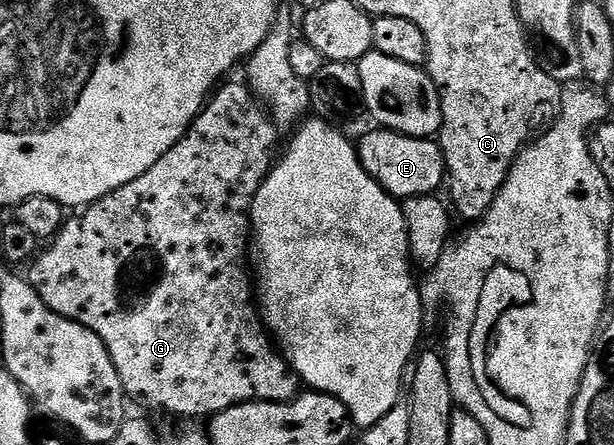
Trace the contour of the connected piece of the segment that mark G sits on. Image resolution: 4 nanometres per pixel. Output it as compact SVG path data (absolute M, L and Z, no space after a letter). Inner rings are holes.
M229 83L218 86L211 98L206 102L202 112L189 127L188 133L143 177L115 189L99 201L90 203L80 212L81 219L66 218L61 232L53 236L51 245L40 252L32 260L27 272L29 284L43 297L43 301L55 313L81 323L91 329L103 341L115 369L119 373L119 381L123 381L123 389L130 400L145 399L149 407L158 407L161 411L170 411L173 415L186 415L189 419L201 419L226 411L236 403L287 403L296 399L299 394L299 380L292 367L280 350L275 349L255 302L255 287L250 282L251 275L247 267L247 252L251 247L251 215L253 202L271 170L275 159L273 146L277 143L278 124L273 122L270 108L255 94L252 86L241 83Z

